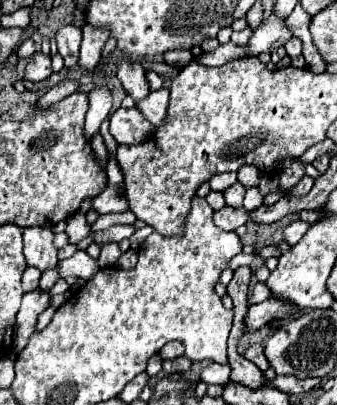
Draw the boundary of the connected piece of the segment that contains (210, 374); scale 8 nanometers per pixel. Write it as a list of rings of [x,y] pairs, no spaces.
[[[210,364],[202,370],[202,380],[208,384],[226,384],[230,378],[230,366],[224,364]]]

